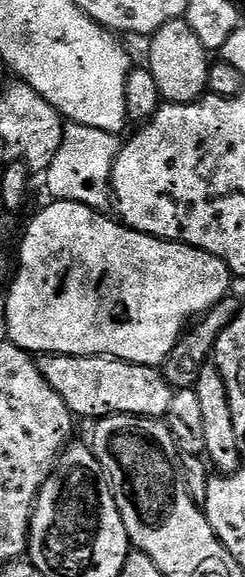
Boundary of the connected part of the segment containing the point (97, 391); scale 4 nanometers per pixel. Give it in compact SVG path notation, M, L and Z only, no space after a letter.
M43 354L37 363L45 382L65 398L65 406L76 417L150 416L166 417L172 387L158 367L130 364L113 356L56 356Z

